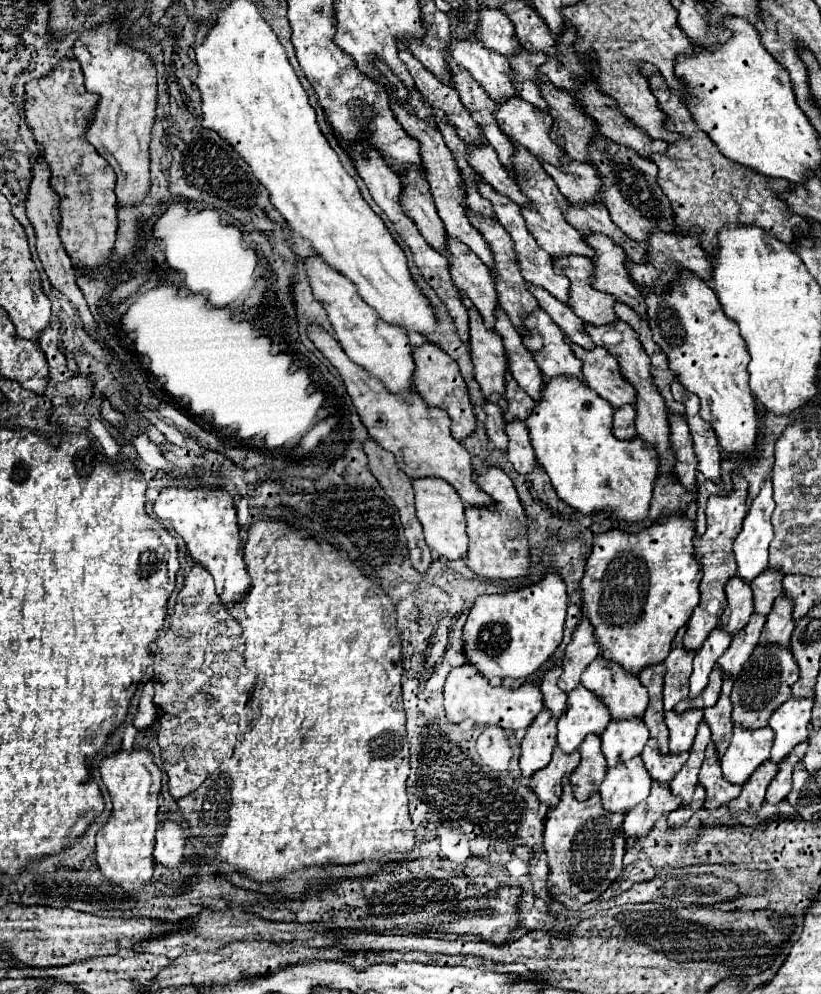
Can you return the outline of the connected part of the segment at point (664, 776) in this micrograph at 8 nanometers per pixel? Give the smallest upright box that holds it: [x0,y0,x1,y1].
[641,739,689,785]

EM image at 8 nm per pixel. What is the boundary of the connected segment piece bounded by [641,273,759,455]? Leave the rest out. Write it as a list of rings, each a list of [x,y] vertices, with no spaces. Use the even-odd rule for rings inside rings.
[[[683,273],[673,281],[669,293],[651,293],[647,289],[641,289],[641,293],[645,295],[653,339],[669,357],[675,377],[685,389],[699,397],[699,413],[715,429],[721,449],[739,455],[753,453],[759,417],[749,391],[749,353],[739,327],[725,315],[713,289],[693,273]]]

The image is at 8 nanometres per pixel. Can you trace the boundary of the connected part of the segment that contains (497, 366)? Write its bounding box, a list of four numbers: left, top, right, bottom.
[463,295,509,399]

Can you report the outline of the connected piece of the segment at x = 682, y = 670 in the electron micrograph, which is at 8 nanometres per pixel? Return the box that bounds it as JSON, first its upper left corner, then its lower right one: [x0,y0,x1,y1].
[663,645,693,711]

